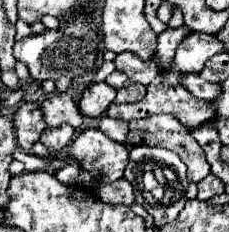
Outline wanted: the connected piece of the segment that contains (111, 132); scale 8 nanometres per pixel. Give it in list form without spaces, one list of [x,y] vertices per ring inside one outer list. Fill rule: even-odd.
[[[104,115],[104,117],[98,119],[98,129],[104,131],[108,137],[116,139],[118,143],[124,143],[124,139],[126,139],[126,131],[128,131],[128,123]]]

